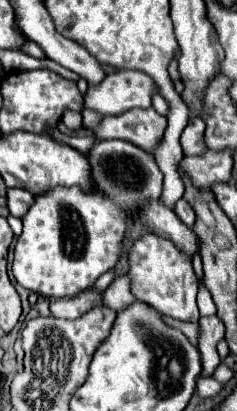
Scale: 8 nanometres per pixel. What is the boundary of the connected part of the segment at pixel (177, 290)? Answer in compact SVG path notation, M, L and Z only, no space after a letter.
M145 234L143 238L133 242L129 252L129 272L131 276L131 292L141 302L149 304L157 312L181 320L181 322L197 322L201 318L195 296L199 288L199 280L193 272L191 258L181 252L173 240L163 238L159 234Z

